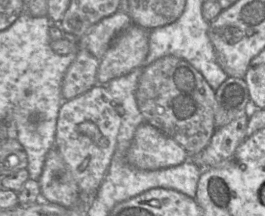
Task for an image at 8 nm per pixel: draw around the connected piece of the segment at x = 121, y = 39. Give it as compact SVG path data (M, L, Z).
M131 24L119 33L99 60L97 84L105 85L114 78L140 67L149 51L149 30Z

